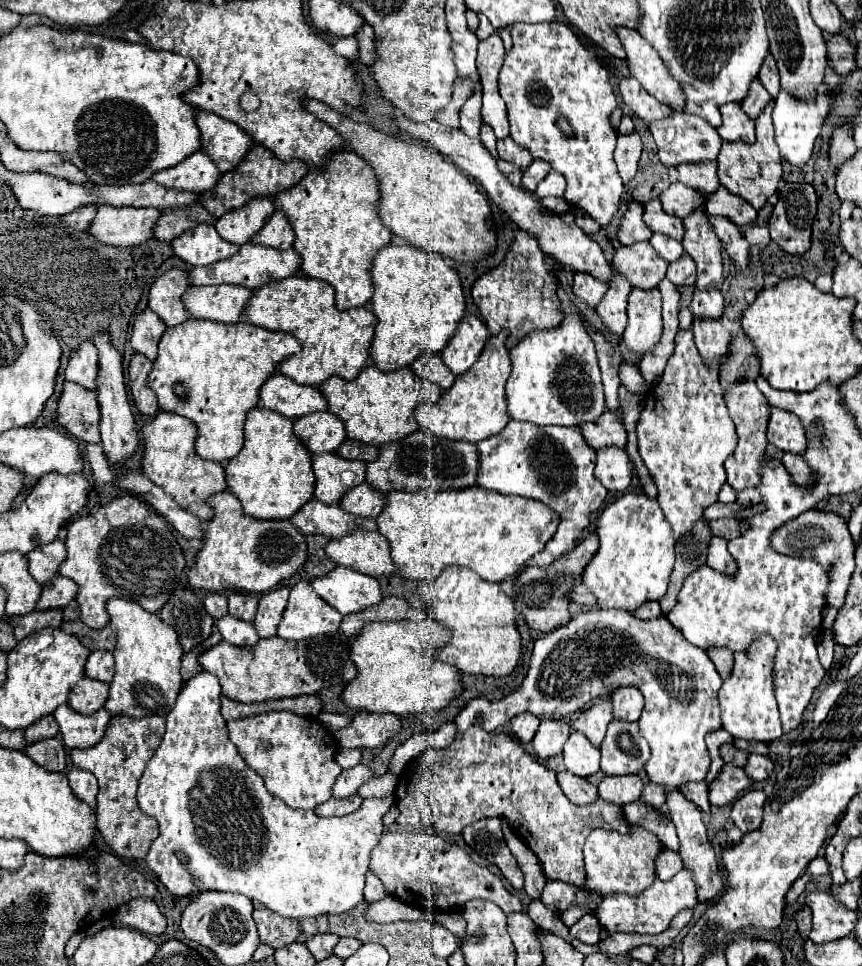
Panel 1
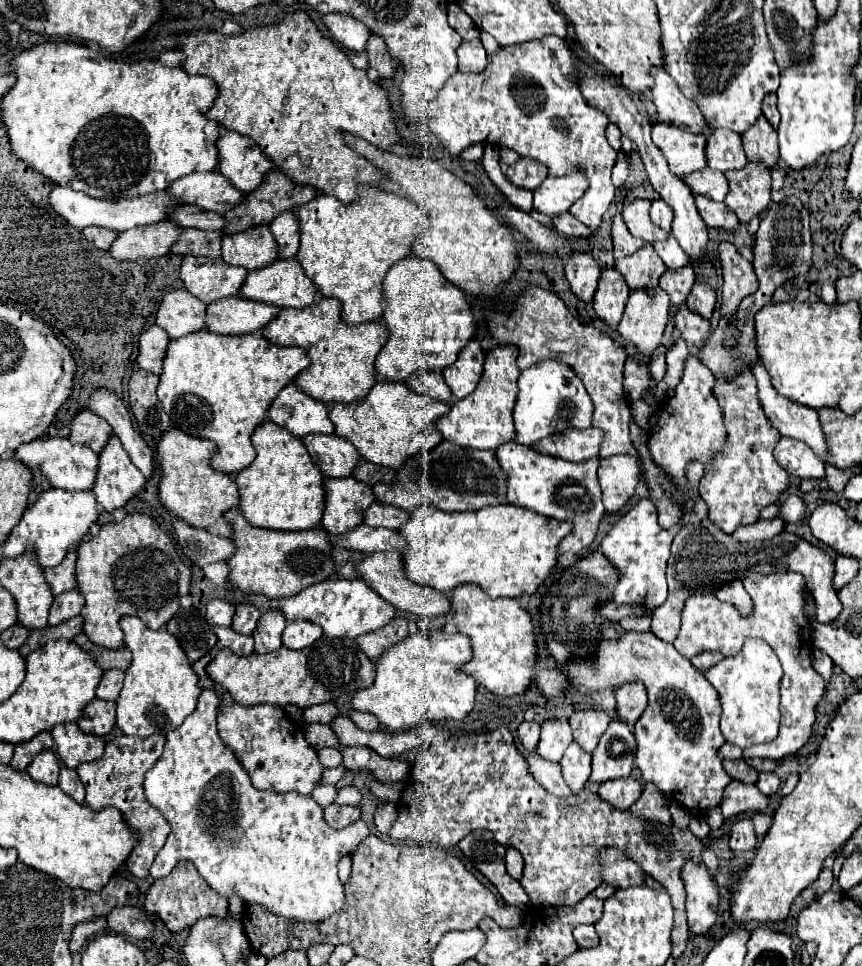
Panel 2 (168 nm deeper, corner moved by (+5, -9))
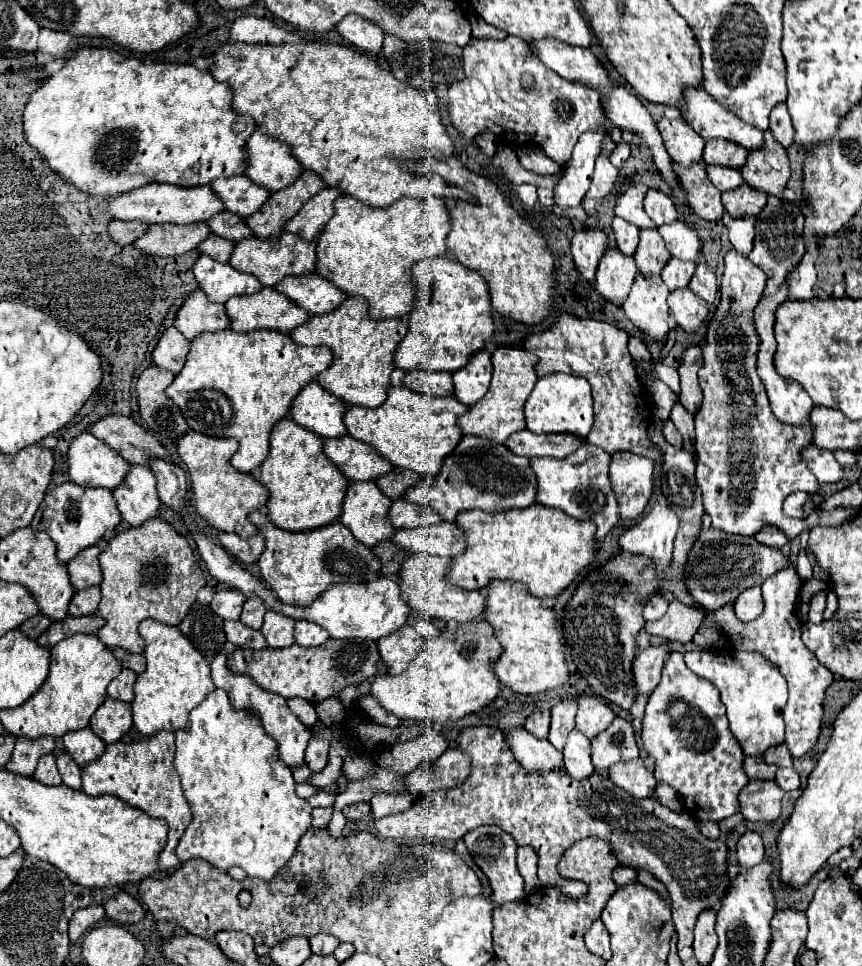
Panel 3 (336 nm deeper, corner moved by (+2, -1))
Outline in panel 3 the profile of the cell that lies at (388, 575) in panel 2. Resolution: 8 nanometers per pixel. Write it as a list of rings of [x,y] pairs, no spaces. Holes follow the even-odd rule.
[[[428,553],[410,555],[404,561],[402,571],[400,571],[402,599],[412,609],[424,611],[430,617],[444,619],[444,621],[454,619],[458,623],[466,623],[466,621],[474,621],[474,619],[484,619],[482,593],[480,591],[466,591],[466,589],[460,589],[460,587],[448,583],[448,579],[446,579],[448,567],[450,567],[448,557],[438,557],[438,555],[428,555]]]

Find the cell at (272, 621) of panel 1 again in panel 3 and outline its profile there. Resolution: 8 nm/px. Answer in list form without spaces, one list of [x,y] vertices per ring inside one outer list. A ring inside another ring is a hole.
[[[268,611],[262,625],[262,635],[268,641],[268,647],[284,649],[294,645],[294,619],[280,615],[276,611]]]

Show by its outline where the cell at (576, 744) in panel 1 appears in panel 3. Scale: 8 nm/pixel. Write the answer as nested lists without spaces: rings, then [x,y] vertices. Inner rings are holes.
[[[572,731],[564,747],[564,767],[570,777],[584,779],[592,775],[594,765],[590,761],[590,739],[580,731]]]

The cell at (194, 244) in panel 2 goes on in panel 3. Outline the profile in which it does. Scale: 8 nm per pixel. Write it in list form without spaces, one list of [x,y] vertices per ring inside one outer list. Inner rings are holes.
[[[212,233],[204,243],[200,243],[198,251],[204,253],[204,255],[208,255],[208,257],[212,257],[212,259],[216,259],[216,261],[220,261],[220,263],[228,263],[234,245],[236,243],[232,243],[228,239],[220,239],[218,235]]]

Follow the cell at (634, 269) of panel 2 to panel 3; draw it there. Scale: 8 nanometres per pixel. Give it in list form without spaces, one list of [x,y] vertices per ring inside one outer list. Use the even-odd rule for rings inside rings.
[[[642,229],[640,231],[640,245],[634,253],[636,267],[642,273],[660,273],[668,263],[670,255],[666,249],[664,239],[660,237],[658,229]]]

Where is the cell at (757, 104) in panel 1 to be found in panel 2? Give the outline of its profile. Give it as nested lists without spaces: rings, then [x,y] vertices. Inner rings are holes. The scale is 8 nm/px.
[[[759,115],[757,123],[753,123],[741,137],[749,161],[761,161],[767,167],[777,165],[777,133],[763,115]]]

